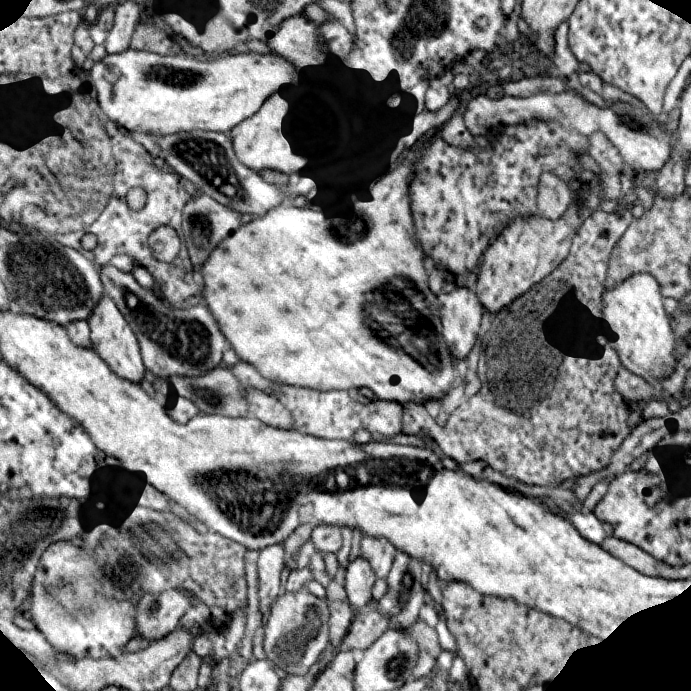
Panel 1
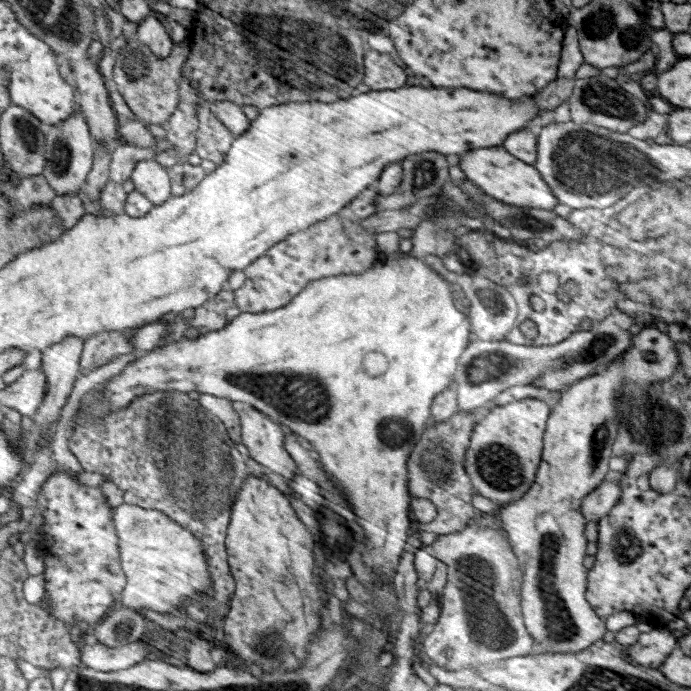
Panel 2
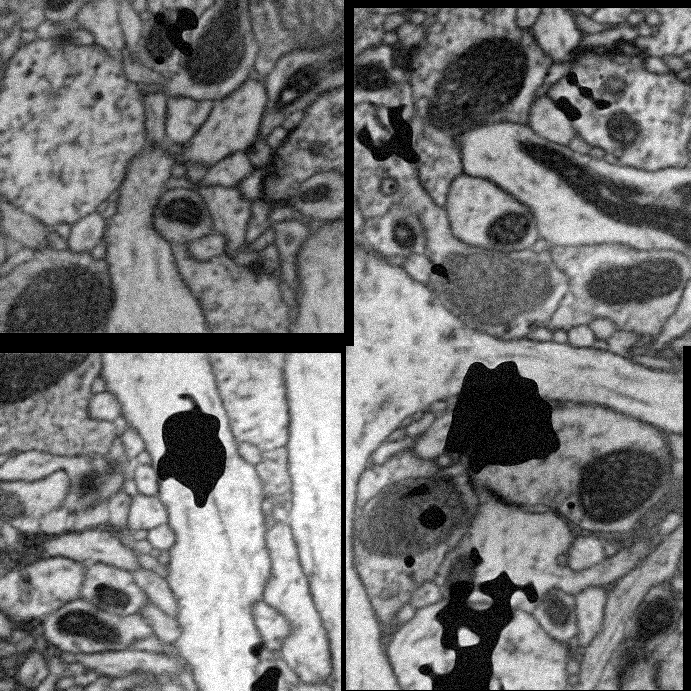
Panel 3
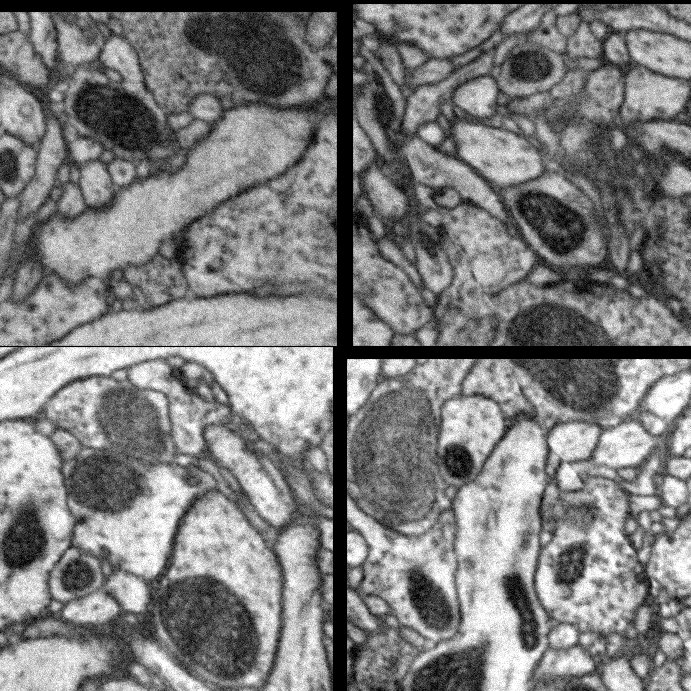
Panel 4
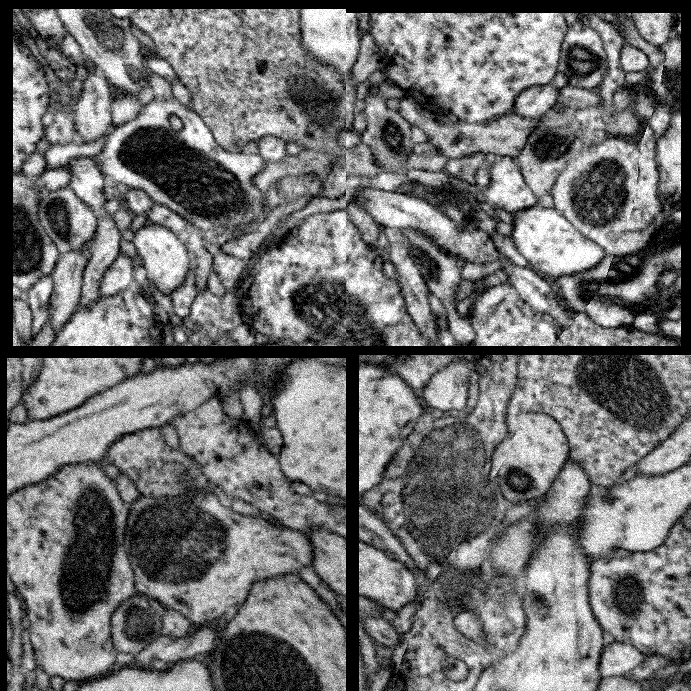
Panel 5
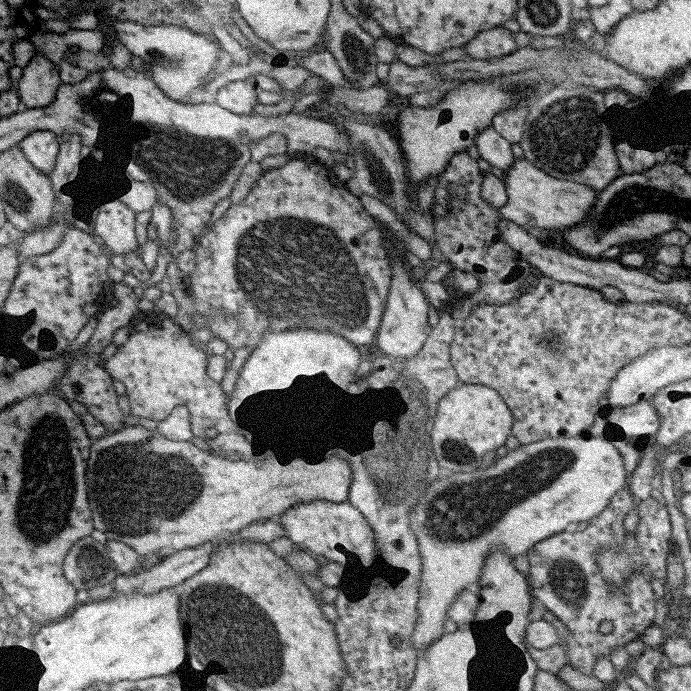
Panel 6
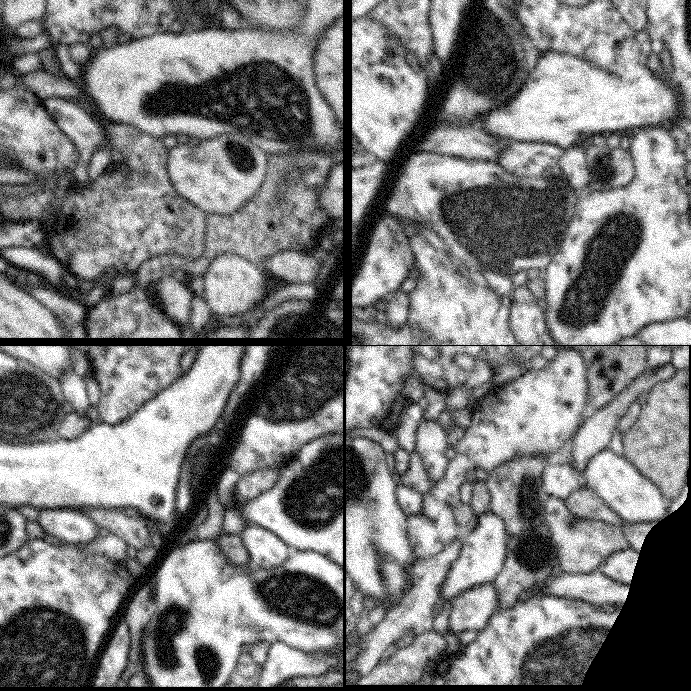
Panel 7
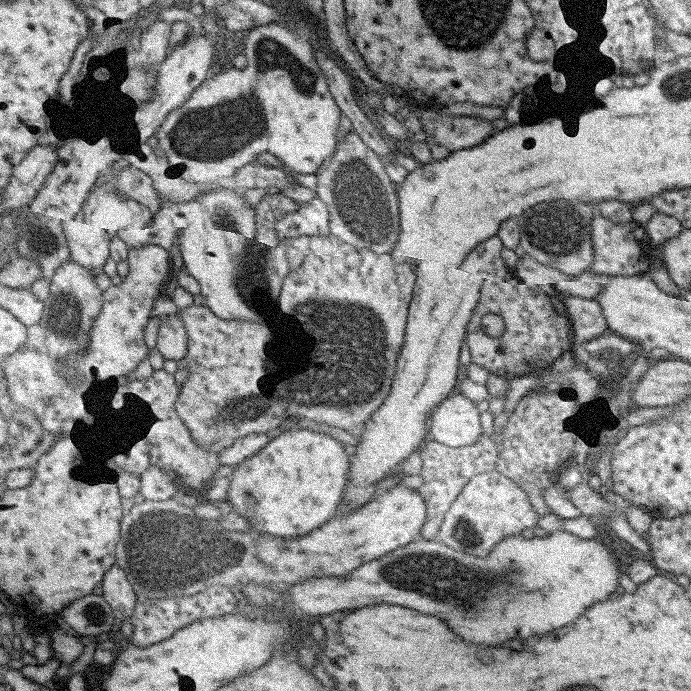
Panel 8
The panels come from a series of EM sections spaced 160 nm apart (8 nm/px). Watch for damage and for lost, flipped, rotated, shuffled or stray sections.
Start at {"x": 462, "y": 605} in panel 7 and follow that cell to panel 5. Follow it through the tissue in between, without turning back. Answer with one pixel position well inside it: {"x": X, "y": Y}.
{"x": 94, "y": 119}

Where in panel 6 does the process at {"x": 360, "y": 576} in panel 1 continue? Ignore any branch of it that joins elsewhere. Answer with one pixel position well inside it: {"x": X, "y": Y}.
{"x": 116, "y": 224}

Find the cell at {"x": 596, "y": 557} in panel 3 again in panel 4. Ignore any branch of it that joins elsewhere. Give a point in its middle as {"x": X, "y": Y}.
{"x": 133, "y": 593}

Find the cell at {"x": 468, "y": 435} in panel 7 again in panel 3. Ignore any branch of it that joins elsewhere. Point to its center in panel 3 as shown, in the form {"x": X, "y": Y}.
{"x": 306, "y": 650}

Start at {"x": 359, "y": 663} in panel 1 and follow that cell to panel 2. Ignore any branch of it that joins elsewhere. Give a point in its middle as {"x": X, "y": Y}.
{"x": 71, "y": 148}

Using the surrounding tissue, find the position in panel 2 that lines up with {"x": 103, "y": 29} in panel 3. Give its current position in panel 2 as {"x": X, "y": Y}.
{"x": 591, "y": 46}

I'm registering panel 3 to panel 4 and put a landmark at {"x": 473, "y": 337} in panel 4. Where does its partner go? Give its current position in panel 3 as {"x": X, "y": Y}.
{"x": 403, "y": 197}

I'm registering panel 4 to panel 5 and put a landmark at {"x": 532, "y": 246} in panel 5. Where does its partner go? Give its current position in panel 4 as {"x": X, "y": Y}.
{"x": 500, "y": 173}

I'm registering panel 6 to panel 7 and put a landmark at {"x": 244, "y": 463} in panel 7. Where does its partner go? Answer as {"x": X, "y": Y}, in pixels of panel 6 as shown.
{"x": 285, "y": 168}

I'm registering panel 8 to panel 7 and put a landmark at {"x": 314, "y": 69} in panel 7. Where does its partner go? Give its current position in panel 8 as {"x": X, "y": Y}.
{"x": 436, "y": 642}

